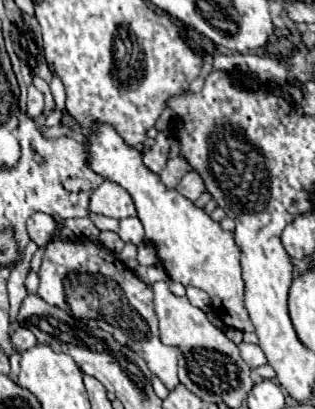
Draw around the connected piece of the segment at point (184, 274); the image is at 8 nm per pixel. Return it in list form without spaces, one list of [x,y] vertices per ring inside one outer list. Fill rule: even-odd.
[[[63,113],[61,125],[69,127],[71,135],[85,137],[89,169],[99,173],[103,179],[119,183],[131,195],[137,217],[145,227],[147,241],[151,241],[157,249],[159,261],[167,275],[185,287],[193,285],[207,291],[213,301],[213,311],[217,311],[217,317],[227,327],[253,331],[253,323],[243,305],[245,283],[241,277],[241,249],[235,243],[233,231],[223,231],[221,225],[213,221],[209,213],[205,213],[205,209],[197,207],[179,191],[167,189],[159,175],[145,167],[143,153],[129,147],[109,123],[95,123],[91,129],[85,129],[69,113]]]

